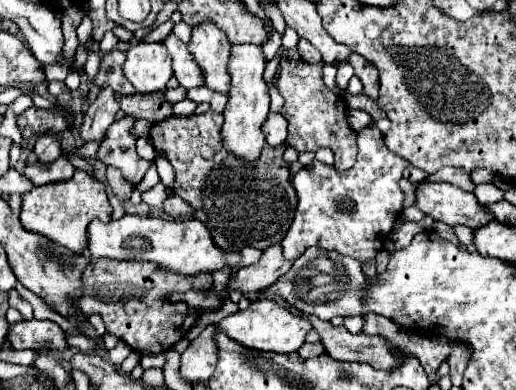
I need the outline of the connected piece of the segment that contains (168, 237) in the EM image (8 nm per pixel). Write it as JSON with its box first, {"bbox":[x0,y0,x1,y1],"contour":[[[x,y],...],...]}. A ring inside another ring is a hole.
{"bbox":[88,214,240,274],"contour":[[[126,214],[120,220],[92,220],[88,224],[88,256],[90,262],[100,258],[110,260],[150,260],[156,262],[172,272],[180,274],[198,274],[198,272],[214,272],[224,264],[236,266],[240,262],[238,252],[224,252],[220,250],[208,228],[200,220],[164,220],[164,218],[150,218],[138,214]],[[102,252],[118,252],[118,256],[102,256]]]}

